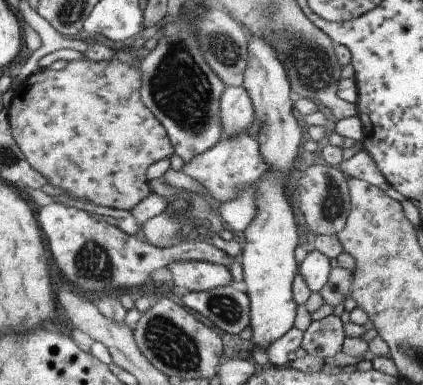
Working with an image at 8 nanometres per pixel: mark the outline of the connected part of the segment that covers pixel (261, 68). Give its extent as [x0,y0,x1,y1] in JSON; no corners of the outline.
[241,35,302,350]

